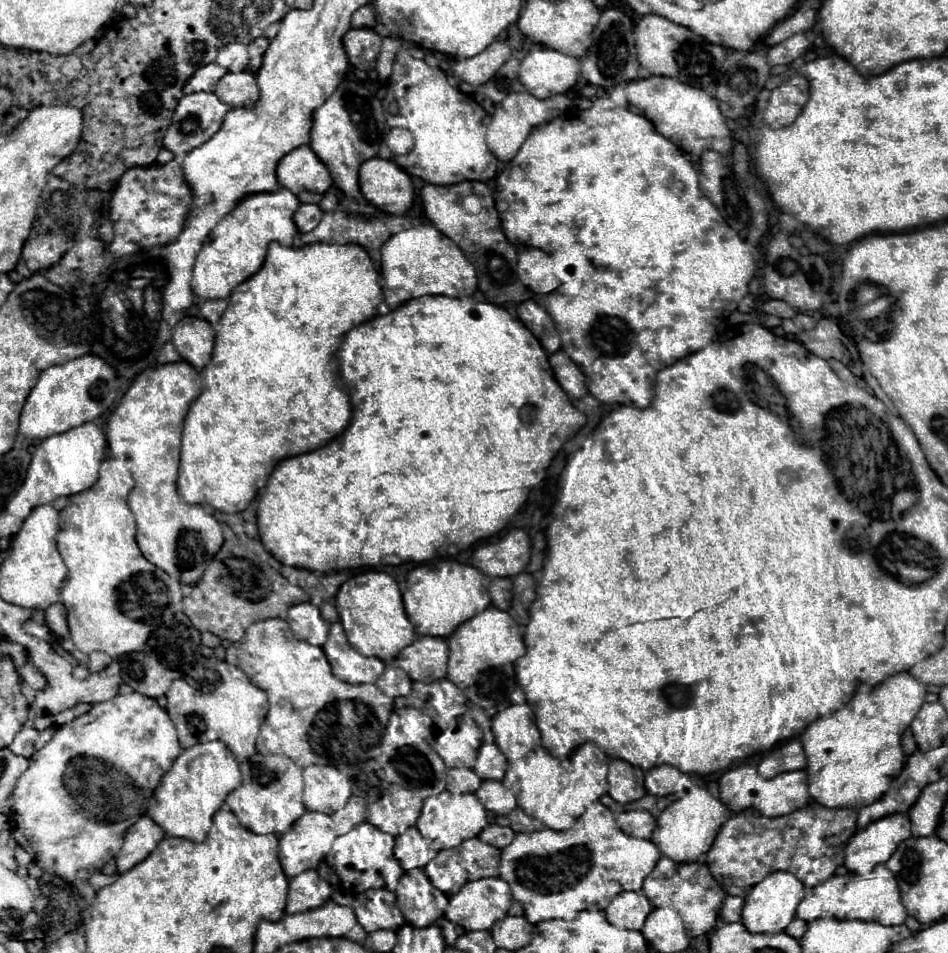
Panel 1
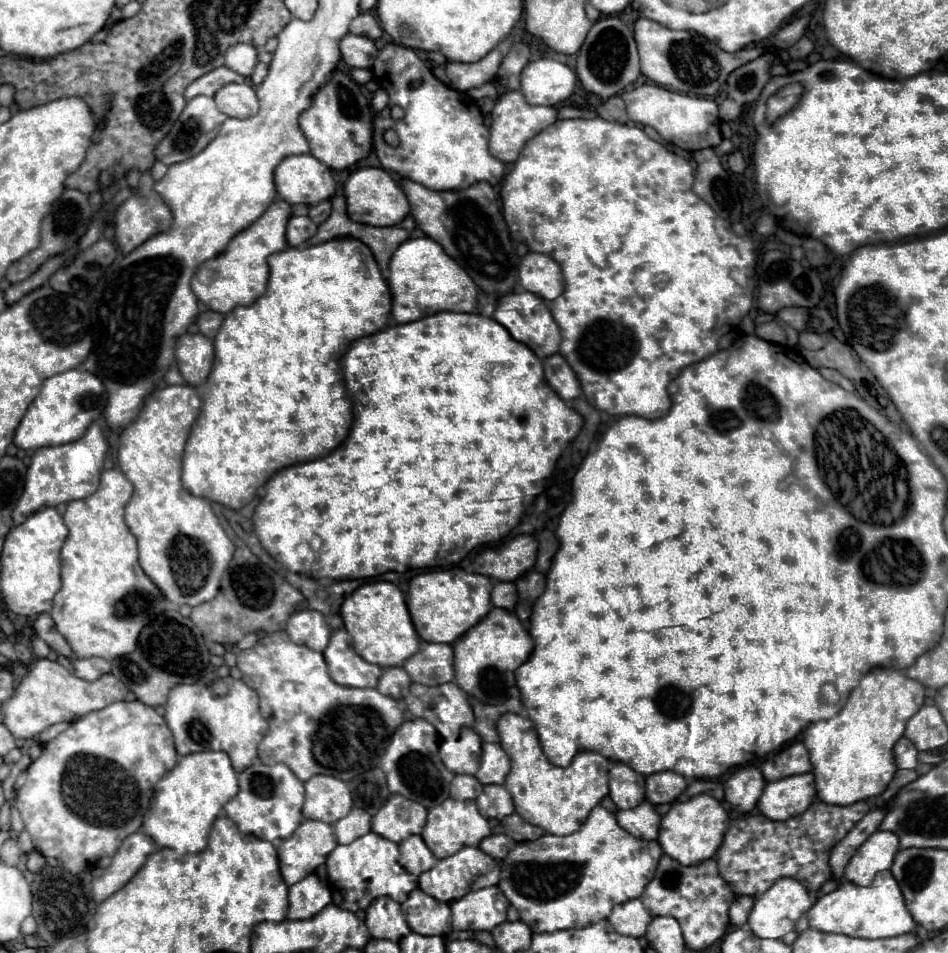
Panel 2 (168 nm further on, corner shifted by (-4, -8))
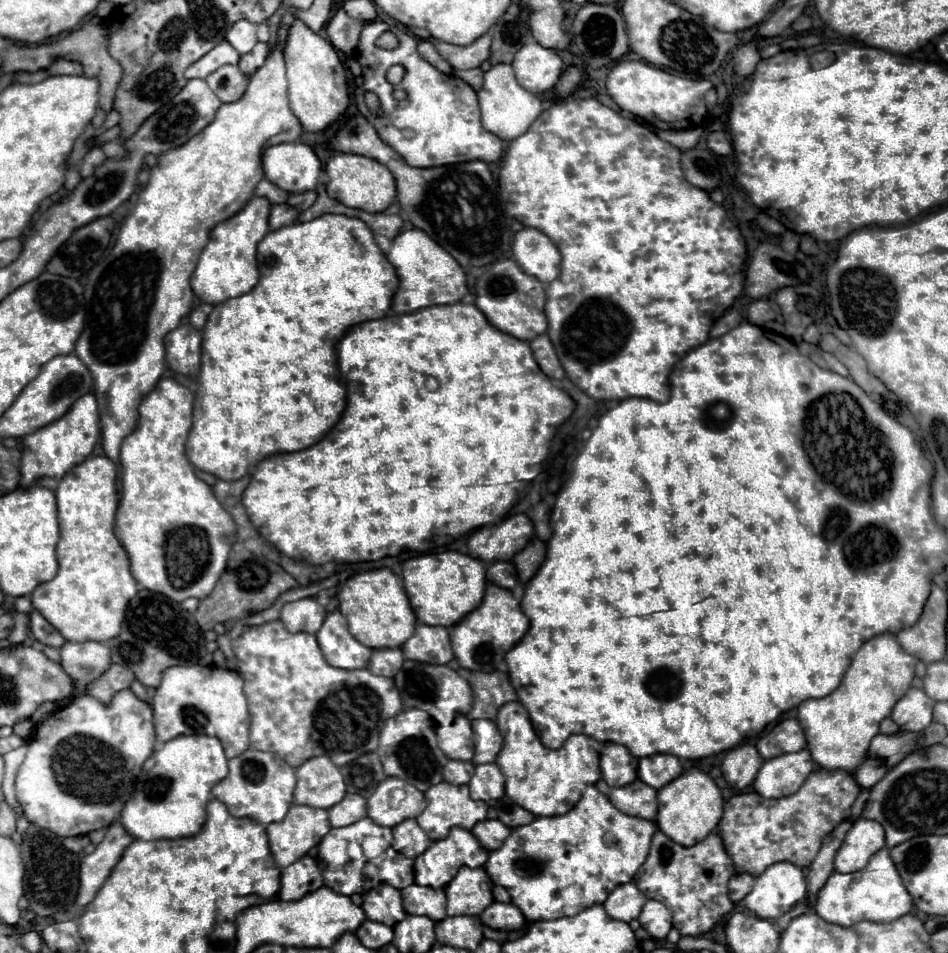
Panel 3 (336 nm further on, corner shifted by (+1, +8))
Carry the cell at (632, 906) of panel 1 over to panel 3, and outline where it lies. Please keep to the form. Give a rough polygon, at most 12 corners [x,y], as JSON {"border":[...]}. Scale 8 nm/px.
{"border":[[636,884],[616,886],[604,902],[614,920],[640,916],[646,896]]}

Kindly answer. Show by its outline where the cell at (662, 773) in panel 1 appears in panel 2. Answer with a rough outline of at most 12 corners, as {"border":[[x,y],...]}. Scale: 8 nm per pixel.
{"border":[[677,772],[647,778],[647,802],[665,804],[683,794]]}

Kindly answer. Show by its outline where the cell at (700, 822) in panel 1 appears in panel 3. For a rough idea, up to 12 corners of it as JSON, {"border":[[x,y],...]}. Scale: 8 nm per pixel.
{"border":[[690,768],[658,790],[658,828],[692,846],[720,822],[716,782]]}

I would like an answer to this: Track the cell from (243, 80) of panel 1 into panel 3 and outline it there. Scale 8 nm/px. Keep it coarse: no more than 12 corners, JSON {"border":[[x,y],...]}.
{"border":[[238,66],[212,72],[206,82],[220,102],[236,102],[248,86]]}

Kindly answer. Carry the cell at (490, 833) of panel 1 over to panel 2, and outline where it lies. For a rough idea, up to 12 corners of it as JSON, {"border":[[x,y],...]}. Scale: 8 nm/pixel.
{"border":[[487,836],[479,848],[503,860],[513,848],[515,840],[505,836]]}

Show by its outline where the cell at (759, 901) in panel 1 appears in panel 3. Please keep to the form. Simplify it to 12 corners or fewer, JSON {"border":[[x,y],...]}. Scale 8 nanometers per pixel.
{"border":[[776,862],[744,906],[776,920],[804,896],[802,870]]}

